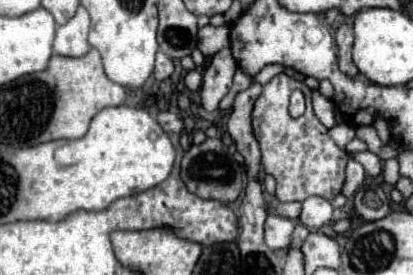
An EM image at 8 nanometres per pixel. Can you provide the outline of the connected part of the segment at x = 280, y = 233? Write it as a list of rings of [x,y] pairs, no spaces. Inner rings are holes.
[[[270,213],[268,219],[266,219],[266,227],[264,227],[264,239],[266,239],[266,245],[274,251],[280,251],[280,249],[286,249],[290,245],[290,239],[292,239],[292,231],[294,231],[296,223],[286,219],[286,217],[280,217],[276,213]]]

